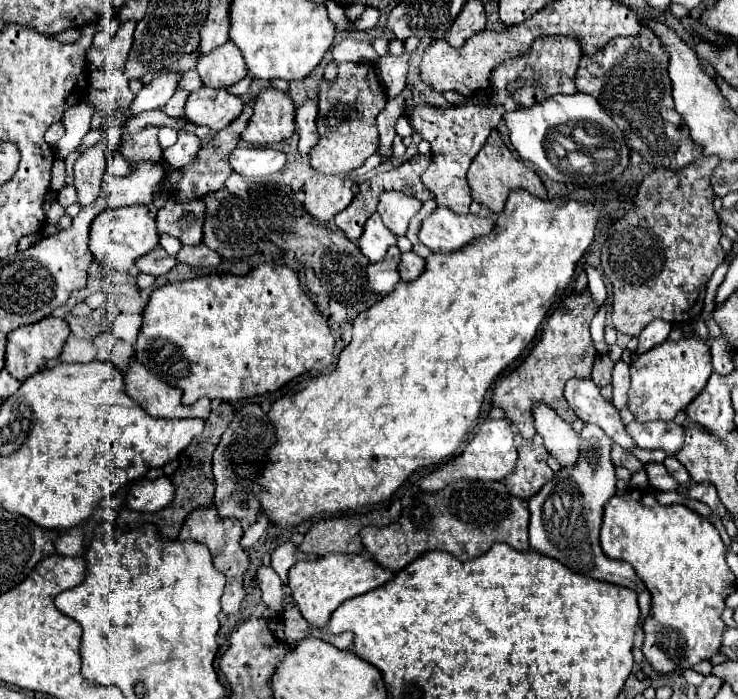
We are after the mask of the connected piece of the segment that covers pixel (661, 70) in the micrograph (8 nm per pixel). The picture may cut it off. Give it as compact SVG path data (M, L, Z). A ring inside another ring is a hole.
M648 29L638 37L616 37L592 57L582 57L576 71L576 89L592 95L604 105L608 115L624 129L628 145L654 167L680 171L702 155L702 147L692 141L690 129L672 105L672 85L666 73L668 55Z

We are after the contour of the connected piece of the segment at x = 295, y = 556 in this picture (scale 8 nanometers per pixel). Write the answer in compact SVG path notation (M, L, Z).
M286 541L282 543L274 553L272 553L272 569L280 575L280 579L286 583L286 575L290 571L290 567L300 561L302 553L300 549L292 543L292 541Z

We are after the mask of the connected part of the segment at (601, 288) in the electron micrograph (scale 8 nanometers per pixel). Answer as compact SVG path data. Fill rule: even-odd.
M585 264L583 268L584 271L586 271L586 275L588 275L588 291L592 293L594 301L596 301L598 305L602 305L604 299L606 299L606 295L608 295L608 291L606 291L606 285L604 285L604 279L602 279L600 271L587 264Z

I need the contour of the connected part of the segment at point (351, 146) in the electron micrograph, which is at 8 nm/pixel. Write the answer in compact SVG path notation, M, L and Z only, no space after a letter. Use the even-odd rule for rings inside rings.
M340 63L332 83L320 79L318 99L318 143L310 151L312 169L324 175L340 175L360 167L372 153L376 153L376 115L386 105L386 93L378 81L376 67L372 63Z

